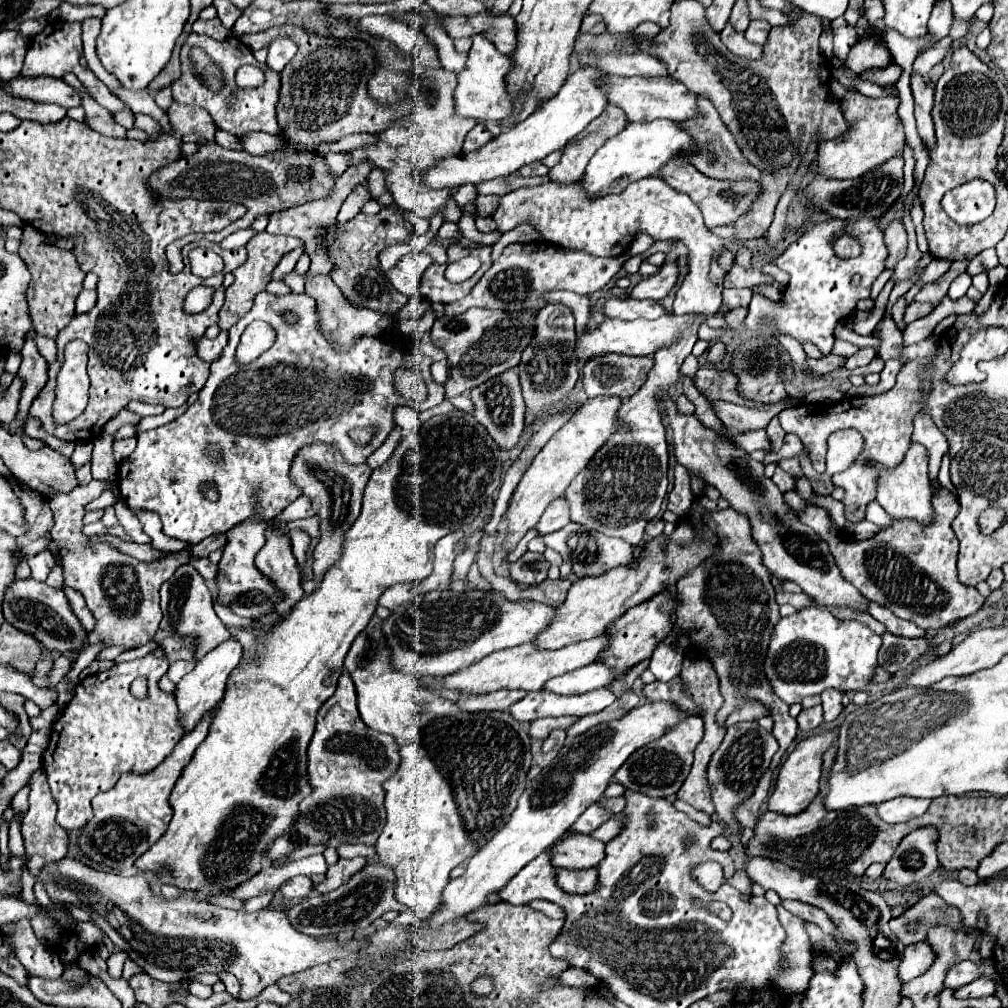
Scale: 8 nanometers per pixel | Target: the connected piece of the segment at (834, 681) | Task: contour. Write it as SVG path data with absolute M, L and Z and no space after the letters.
M804 608L776 624L764 672L776 696L788 704L802 702L804 696L820 694L826 688L864 690L872 678L880 644L880 636L860 622L838 620L824 608Z

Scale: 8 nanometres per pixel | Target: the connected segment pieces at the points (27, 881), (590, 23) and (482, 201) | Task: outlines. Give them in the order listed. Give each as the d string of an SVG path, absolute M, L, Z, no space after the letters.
M26 858L22 860L22 896L26 896L26 900L34 900L34 894L32 894L32 886L34 886L34 876L30 876L30 870L26 868Z
M586 14L582 20L582 30L580 32L590 32L590 34L602 34L606 30L606 24L602 20L602 16L594 16L594 14Z
M478 195L475 203L477 206L477 217L490 217L498 206L500 197L496 195Z

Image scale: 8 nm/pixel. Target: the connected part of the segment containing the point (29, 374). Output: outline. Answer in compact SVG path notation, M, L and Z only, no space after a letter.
M26 336L24 348L22 348L22 366L20 366L20 372L18 372L18 376L22 376L26 380L26 384L24 384L22 398L20 398L20 404L18 404L16 420L10 424L10 432L18 432L18 430L24 428L24 420L26 420L30 404L48 380L46 370L48 370L48 364L46 364L44 356L40 354L34 338Z

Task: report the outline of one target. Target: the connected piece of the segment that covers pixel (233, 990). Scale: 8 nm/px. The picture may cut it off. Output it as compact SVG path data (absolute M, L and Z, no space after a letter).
M218 972L218 978L224 982L228 994L232 994L234 998L238 998L238 990L240 990L240 984L236 980L236 976L230 976L230 972Z

